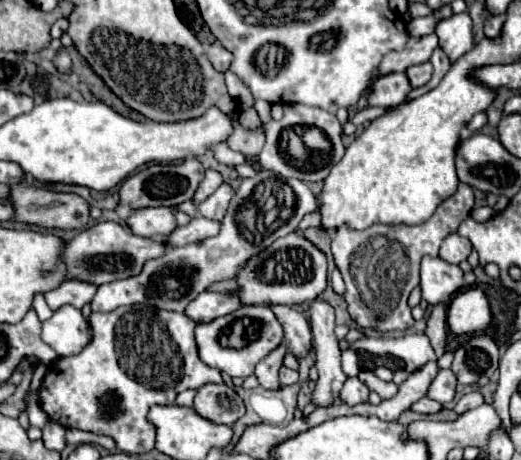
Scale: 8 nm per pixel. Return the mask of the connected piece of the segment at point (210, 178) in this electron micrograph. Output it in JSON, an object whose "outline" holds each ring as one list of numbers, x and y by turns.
{"outline":[[207,170,203,182,199,184,199,188,197,188,195,196,193,196,193,202,195,202,195,204,201,204,201,202,203,202,207,196,211,196,211,194,221,186,221,184,223,184,221,174,215,172,215,170]]}

